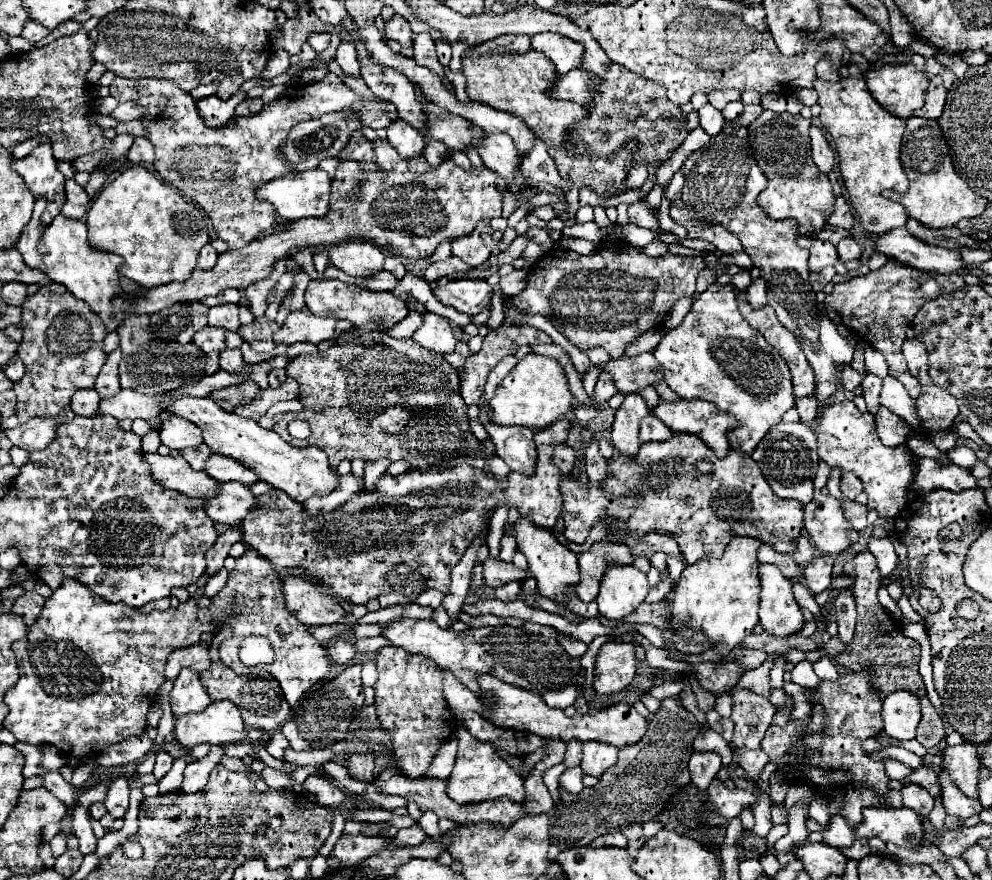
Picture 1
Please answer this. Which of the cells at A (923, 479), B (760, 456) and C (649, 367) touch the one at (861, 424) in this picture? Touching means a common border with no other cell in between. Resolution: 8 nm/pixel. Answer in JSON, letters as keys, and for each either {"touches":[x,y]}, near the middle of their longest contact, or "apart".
{"A":{"touches":[914,471]},"B":{"touches":[815,437]},"C":"apart"}

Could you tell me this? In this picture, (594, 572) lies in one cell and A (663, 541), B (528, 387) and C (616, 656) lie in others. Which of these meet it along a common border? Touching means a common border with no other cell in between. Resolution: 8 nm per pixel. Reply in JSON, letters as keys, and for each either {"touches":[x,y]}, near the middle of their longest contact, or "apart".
{"A":{"touches":[627,547]},"B":"apart","C":"apart"}

